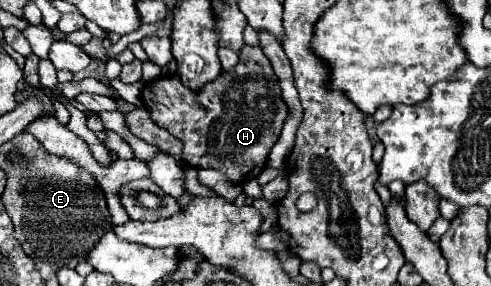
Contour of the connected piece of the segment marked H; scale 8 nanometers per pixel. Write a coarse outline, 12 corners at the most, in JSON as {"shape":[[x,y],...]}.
{"shape":[[249,45],[231,73],[145,83],[187,165],[237,185],[263,171],[289,113]]}

